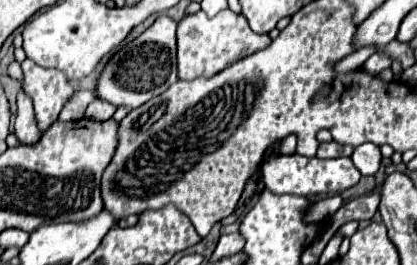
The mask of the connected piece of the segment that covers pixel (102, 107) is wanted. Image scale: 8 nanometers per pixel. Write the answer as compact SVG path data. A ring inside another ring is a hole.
M92 101L86 109L86 117L94 119L94 121L106 121L114 115L114 111L116 111L116 107L106 101Z

